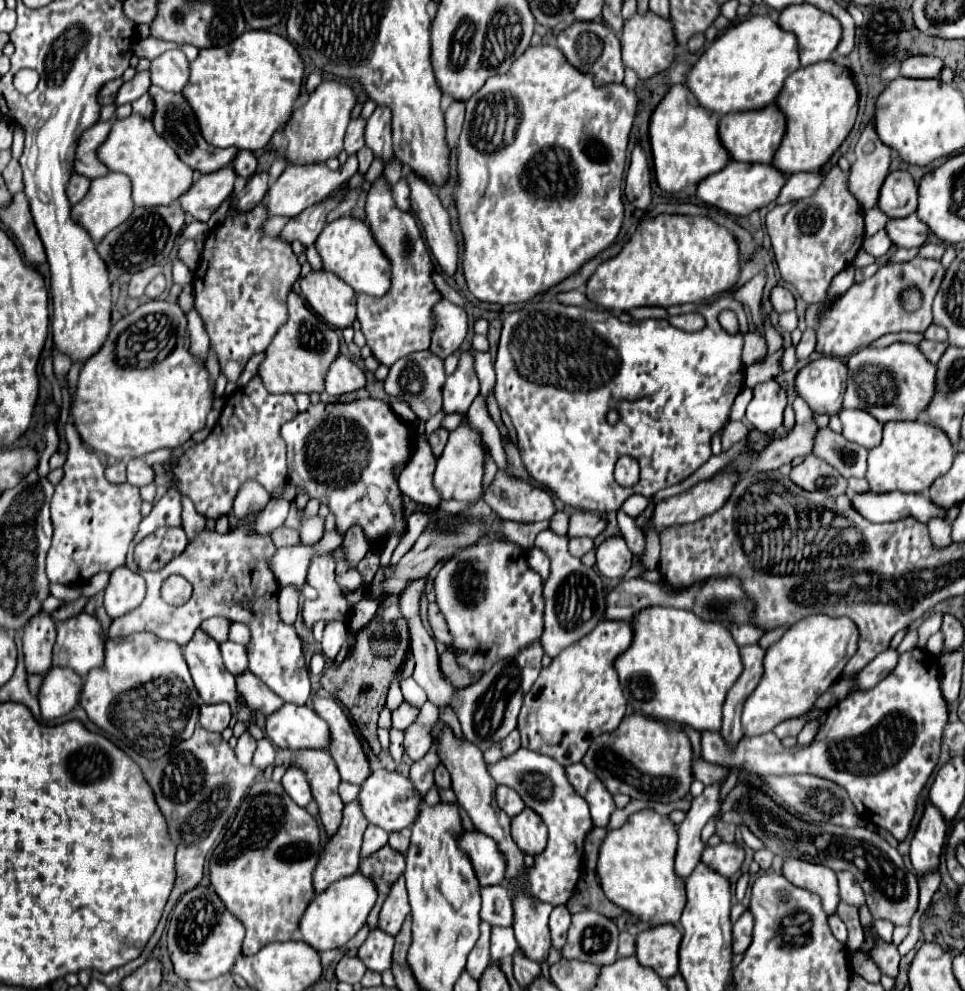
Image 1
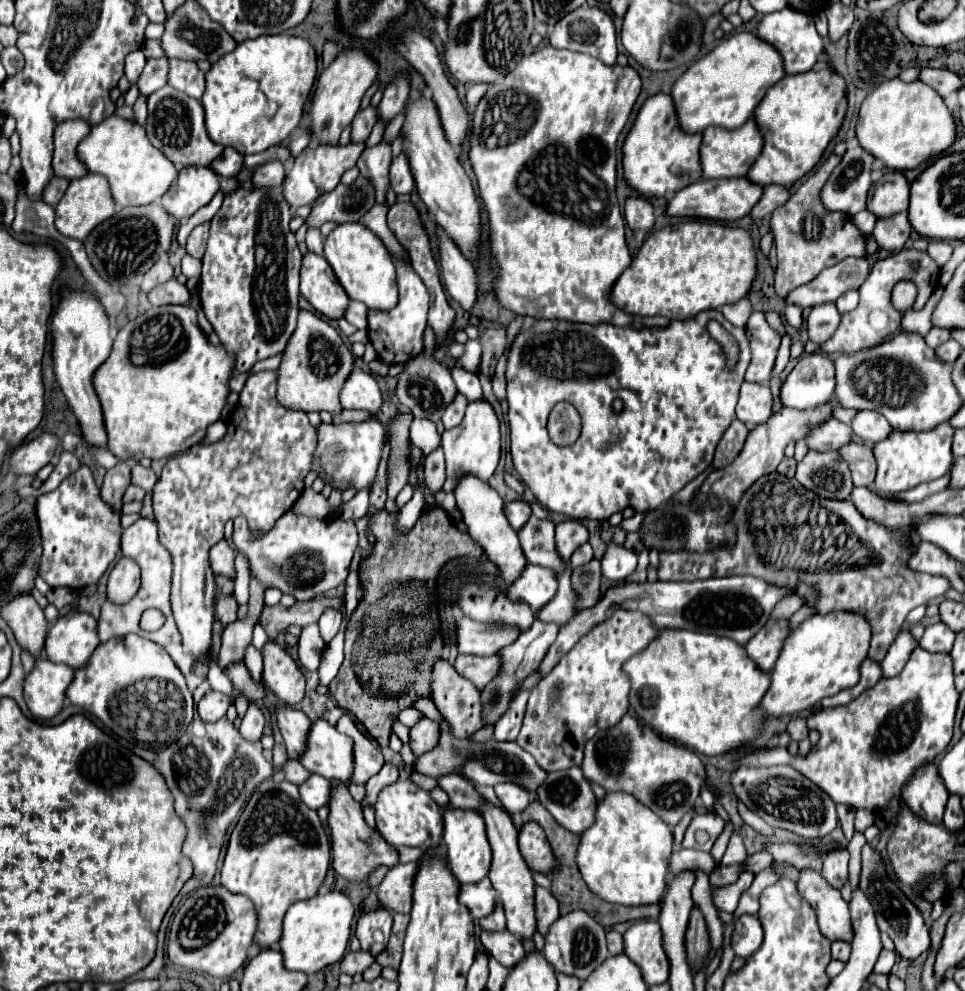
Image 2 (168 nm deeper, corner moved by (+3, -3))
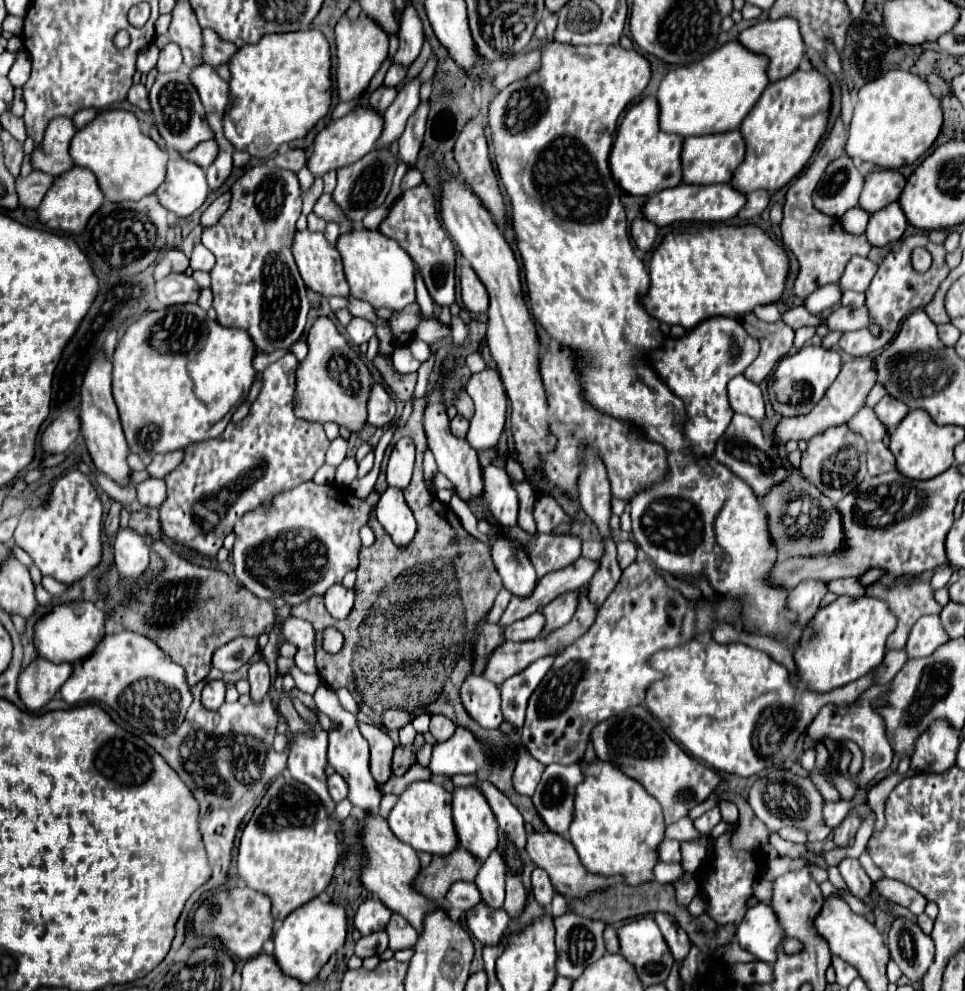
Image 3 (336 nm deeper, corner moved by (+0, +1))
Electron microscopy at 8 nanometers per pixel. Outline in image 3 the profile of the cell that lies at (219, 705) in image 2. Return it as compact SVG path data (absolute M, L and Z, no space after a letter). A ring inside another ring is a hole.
M213 680L213 682L207 682L207 686L203 688L203 706L207 710L217 710L225 700L225 684L223 680Z

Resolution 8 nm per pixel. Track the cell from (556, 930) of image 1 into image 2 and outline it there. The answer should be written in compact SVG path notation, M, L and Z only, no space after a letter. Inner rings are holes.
M536 886L536 926L538 932L544 934L546 928L560 916L558 912L558 900L552 896L550 890Z

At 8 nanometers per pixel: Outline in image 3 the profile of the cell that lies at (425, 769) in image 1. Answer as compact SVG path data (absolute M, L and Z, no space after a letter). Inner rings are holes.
M469 674L461 684L461 704L467 714L481 726L481 728L499 728L503 722L501 716L501 696L499 688L489 680Z

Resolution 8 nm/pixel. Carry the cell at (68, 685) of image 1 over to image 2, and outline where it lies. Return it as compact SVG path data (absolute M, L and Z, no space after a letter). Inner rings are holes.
M44 656L36 658L30 674L24 678L24 700L32 716L56 716L66 698L66 688L74 680L74 670L66 664L54 664Z

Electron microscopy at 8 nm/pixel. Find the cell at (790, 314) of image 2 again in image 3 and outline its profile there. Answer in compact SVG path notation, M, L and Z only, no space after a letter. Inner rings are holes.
M827 284L823 288L817 288L811 296L805 298L803 306L811 312L811 314L821 314L833 306L837 306L841 300L841 290L837 284Z

